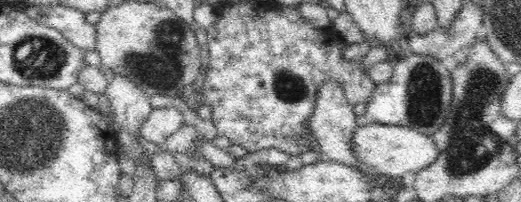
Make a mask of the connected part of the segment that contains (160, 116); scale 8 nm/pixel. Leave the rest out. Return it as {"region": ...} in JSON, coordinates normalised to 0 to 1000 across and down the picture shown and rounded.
{"region":[[[307,530],[292,540],[280,599],[269,629],[269,668],[288,698],[311,718],[330,658],[338,658],[355,599],[340,530]]]}

